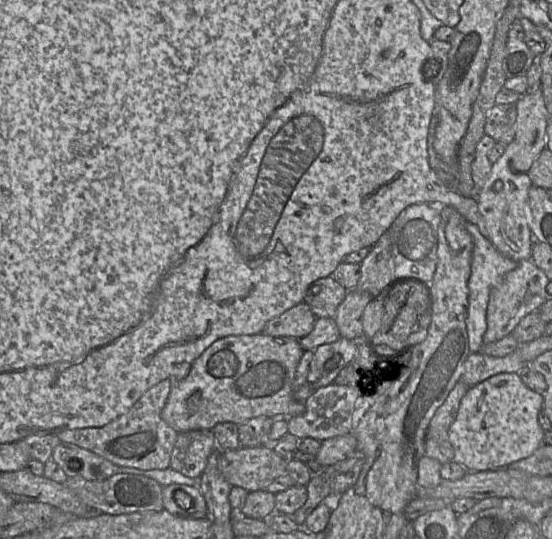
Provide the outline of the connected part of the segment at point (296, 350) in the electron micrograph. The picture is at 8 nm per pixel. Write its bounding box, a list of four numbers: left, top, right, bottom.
[161,333,305,433]

